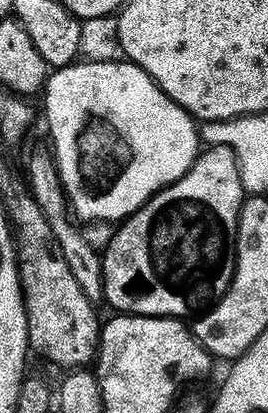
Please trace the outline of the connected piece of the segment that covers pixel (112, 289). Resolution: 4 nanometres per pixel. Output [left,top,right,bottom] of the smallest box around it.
[102,146,244,320]

